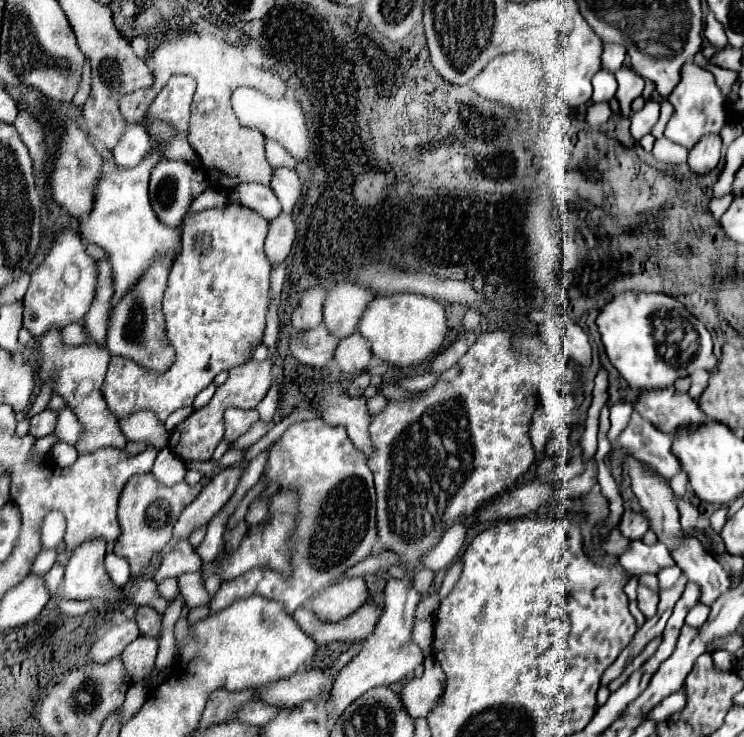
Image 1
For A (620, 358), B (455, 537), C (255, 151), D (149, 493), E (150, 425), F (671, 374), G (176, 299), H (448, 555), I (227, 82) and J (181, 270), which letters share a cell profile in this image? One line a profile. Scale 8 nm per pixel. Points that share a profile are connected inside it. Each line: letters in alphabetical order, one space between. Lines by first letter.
A F
B H
C I
D
E
G J

